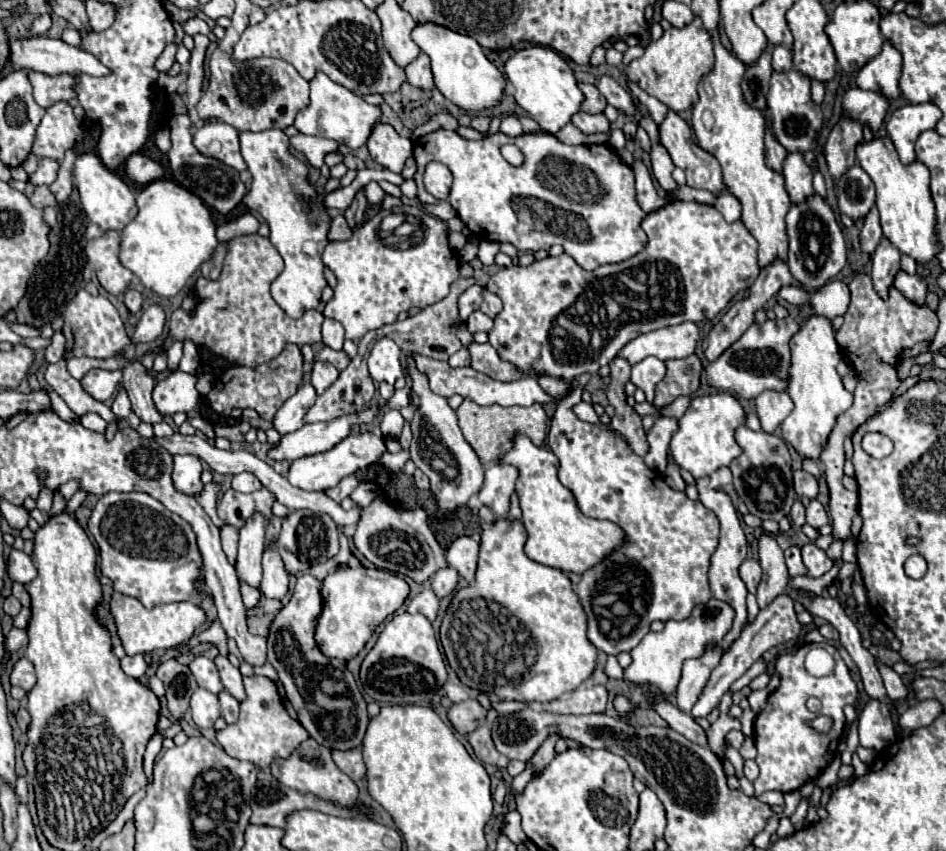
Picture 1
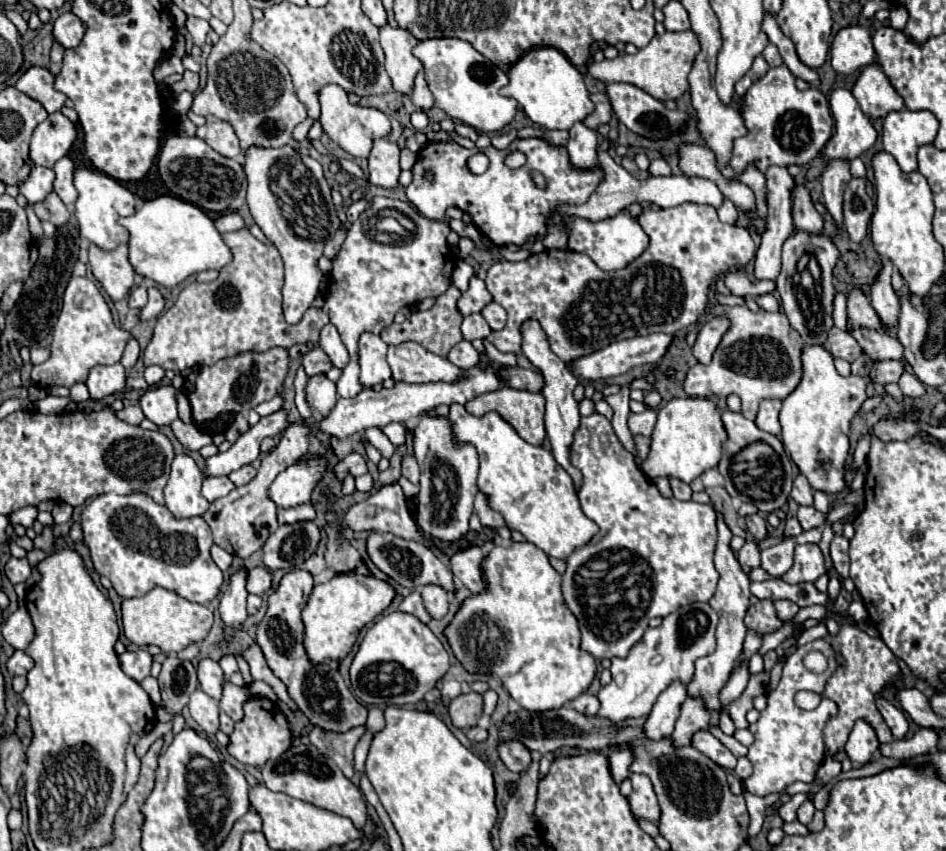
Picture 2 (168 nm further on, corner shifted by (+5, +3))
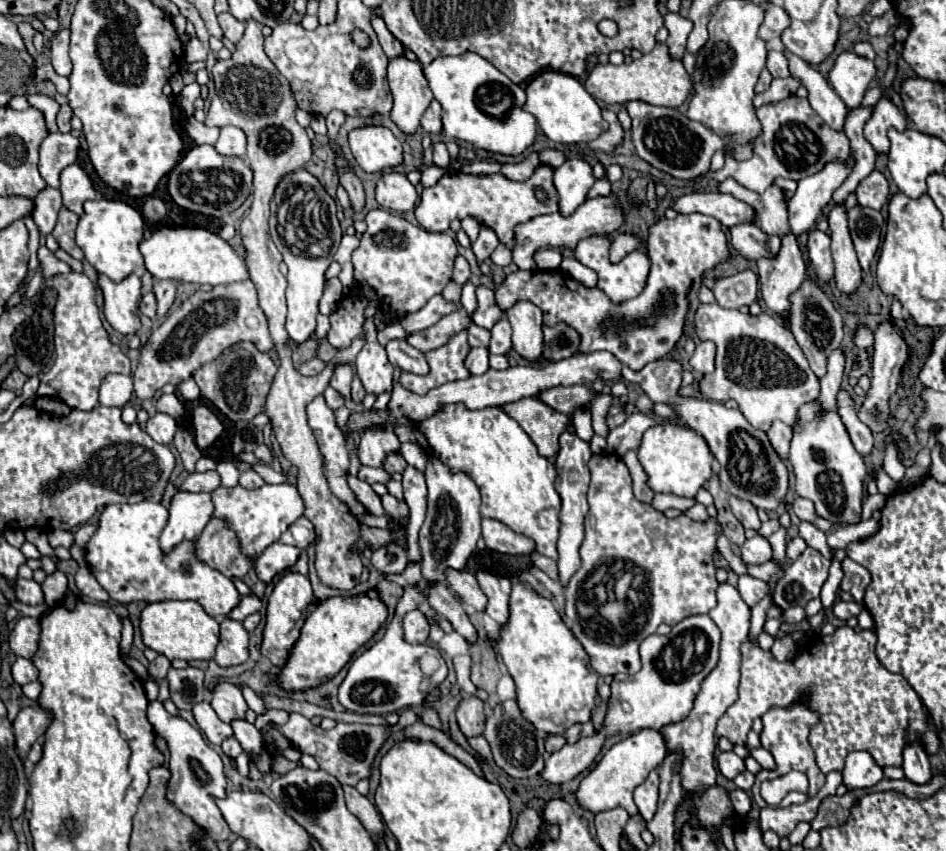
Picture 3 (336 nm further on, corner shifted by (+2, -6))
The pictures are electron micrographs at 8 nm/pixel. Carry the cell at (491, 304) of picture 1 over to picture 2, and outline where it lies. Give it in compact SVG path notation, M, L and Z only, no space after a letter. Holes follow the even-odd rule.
M494 301L482 309L482 315L484 315L484 319L488 321L488 325L490 325L492 331L504 329L506 319L508 319L508 317L506 317L506 311L504 311L498 303L494 303Z

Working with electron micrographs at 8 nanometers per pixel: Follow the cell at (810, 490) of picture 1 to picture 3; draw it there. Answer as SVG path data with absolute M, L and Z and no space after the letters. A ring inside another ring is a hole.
M795 498L795 502L793 502L793 512L799 516L799 520L815 522L815 518L817 518L817 512L815 512L813 502L811 502L811 500L805 500L805 498Z

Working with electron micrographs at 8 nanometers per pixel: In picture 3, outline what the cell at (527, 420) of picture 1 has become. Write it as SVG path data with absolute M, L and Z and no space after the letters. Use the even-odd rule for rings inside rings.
M521 398L519 402L501 406L501 410L519 422L519 426L537 446L539 454L545 458L551 458L559 452L557 438L563 430L571 428L565 414L549 408L537 398Z

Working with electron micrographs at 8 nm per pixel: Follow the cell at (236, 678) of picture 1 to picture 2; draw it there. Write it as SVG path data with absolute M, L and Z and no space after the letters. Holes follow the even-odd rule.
M226 681L224 685L224 695L220 699L220 709L232 717L232 721L240 721L244 717L244 703L248 699L248 689L240 689L236 685L232 685L230 681Z

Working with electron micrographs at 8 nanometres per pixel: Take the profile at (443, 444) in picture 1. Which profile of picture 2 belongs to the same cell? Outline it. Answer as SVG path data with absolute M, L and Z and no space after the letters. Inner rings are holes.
M422 415L414 429L414 457L422 471L416 511L418 527L440 541L454 543L468 533L472 503L478 493L478 453L474 447L454 447L450 443L450 423L444 417Z

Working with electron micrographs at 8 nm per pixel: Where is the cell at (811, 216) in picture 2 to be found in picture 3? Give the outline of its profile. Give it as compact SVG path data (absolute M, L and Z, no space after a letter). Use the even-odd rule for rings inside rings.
M817 228L809 230L807 238L807 248L809 248L809 260L815 266L817 278L819 280L829 280L833 276L833 260L829 252L829 236Z

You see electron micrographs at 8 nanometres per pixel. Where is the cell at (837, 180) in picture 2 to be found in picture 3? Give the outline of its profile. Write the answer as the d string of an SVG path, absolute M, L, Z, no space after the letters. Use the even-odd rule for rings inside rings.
M833 204L827 214L831 230L831 252L835 262L835 280L841 292L853 294L861 282L861 266L847 228L845 204Z

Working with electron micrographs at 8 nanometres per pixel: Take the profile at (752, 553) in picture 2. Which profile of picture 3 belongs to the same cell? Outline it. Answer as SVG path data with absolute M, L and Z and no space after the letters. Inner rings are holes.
M757 534L755 538L745 540L741 558L743 558L745 564L751 566L751 564L763 564L763 562L767 562L771 558L771 554L773 554L771 552L771 544L761 534Z

